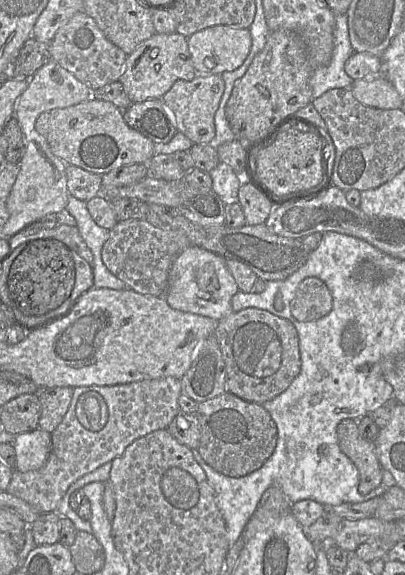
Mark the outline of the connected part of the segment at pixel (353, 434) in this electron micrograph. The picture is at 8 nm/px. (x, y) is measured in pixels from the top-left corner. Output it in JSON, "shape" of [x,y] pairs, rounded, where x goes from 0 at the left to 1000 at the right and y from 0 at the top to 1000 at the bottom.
{"shape":[[[849,729],[832,743],[837,776],[879,809],[886,819],[886,856],[909,859],[943,840],[938,809],[926,767],[891,758],[884,743],[886,729]]]}

